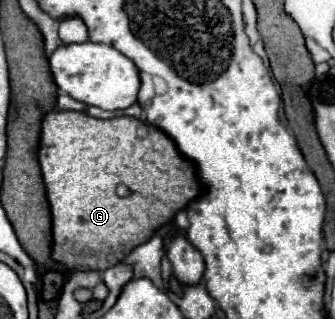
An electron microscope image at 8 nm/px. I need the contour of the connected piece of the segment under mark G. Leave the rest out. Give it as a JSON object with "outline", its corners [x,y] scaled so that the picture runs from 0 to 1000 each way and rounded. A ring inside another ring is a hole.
{"outline":[[[143,351],[125,370],[125,414],[119,414],[119,464],[113,464],[113,502],[125,520],[125,552],[131,552],[131,583],[137,583],[137,621],[149,633],[149,671],[155,671],[155,809],[197,828],[215,846],[287,846],[304,853],[328,834],[340,834],[346,821],[364,821],[406,771],[430,765],[436,752],[454,746],[454,734],[466,727],[466,715],[490,708],[496,696],[507,696],[519,683],[519,671],[543,652],[561,646],[561,633],[573,633],[585,614],[603,608],[603,583],[585,558],[585,527],[567,502],[555,502],[549,489],[537,489],[537,476],[525,470],[519,445],[472,401],[430,389],[406,370],[388,364],[364,364],[364,370],[328,370],[328,376],[293,376],[275,370],[251,351]],[[370,577],[388,596],[388,614],[358,621],[346,608],[346,583]]]}

